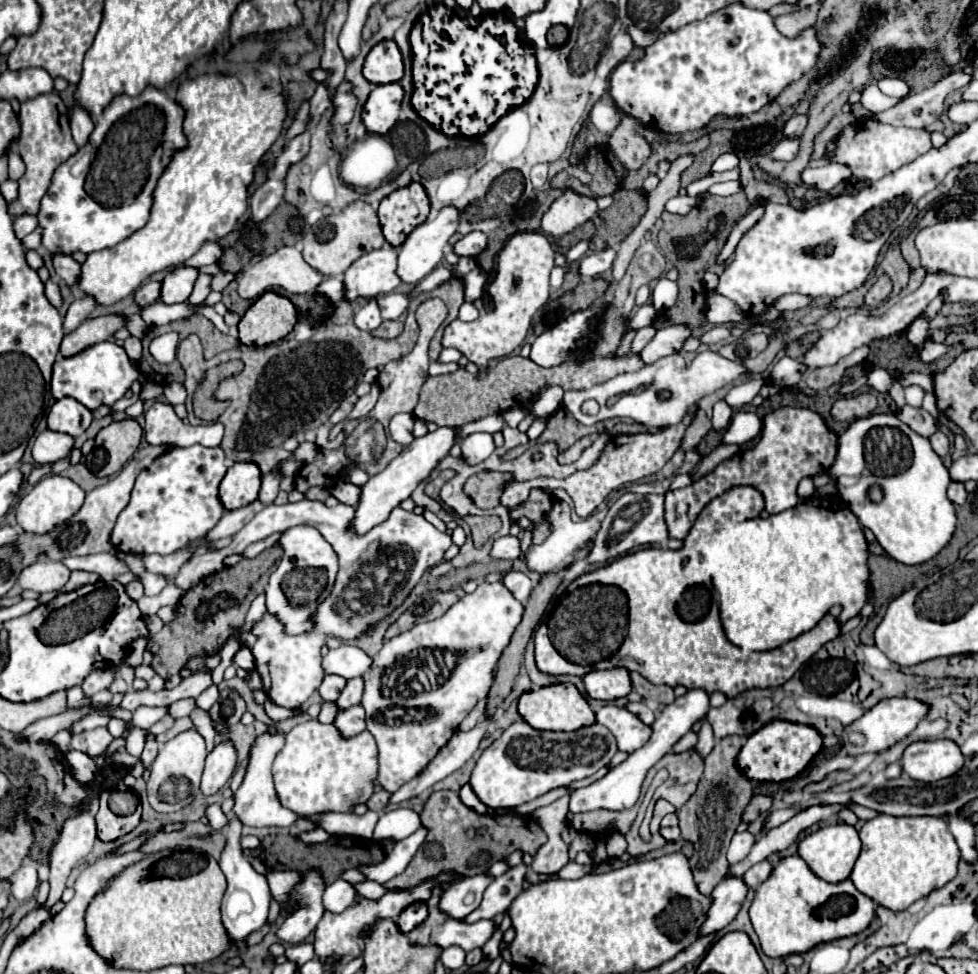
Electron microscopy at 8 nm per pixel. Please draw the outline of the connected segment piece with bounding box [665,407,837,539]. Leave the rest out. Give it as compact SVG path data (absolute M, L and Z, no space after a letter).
M781 407L763 417L757 445L719 463L715 471L693 481L689 487L665 493L665 523L671 539L685 539L697 515L715 497L737 485L755 487L765 499L765 511L781 513L799 503L797 485L803 477L827 473L837 455L837 435L825 425L819 413L801 407Z

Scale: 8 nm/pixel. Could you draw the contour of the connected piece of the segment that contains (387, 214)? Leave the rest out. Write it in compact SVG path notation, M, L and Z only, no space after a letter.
M409 183L387 195L379 205L379 221L389 245L399 247L429 215L429 197L421 183Z

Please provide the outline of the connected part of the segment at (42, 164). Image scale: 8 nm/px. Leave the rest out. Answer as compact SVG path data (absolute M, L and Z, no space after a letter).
M45 93L35 99L29 99L21 105L19 111L21 119L21 135L19 135L19 155L25 163L25 173L17 181L19 183L19 195L13 203L9 203L9 213L13 217L17 215L37 215L41 207L41 199L45 191L49 189L53 171L65 163L71 155L77 153L77 145L73 143L71 131L69 131L69 113L63 101L59 99L57 93Z

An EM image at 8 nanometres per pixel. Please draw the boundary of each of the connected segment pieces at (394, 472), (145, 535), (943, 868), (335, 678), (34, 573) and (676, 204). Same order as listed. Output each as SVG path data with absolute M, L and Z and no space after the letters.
M459 425L453 427L437 427L435 431L425 433L423 437L413 439L411 445L403 447L403 451L375 477L371 477L365 487L363 487L363 495L361 495L361 503L357 505L357 513L353 519L353 529L357 533L367 533L371 527L383 523L391 509L395 509L403 499L407 499L415 487L429 477L429 473L439 465L441 459L445 459L451 451L451 447L457 443L457 435L461 433Z
M191 445L185 449L169 449L161 457L157 457L147 469L143 469L137 477L137 493L131 493L131 501L125 511L119 515L119 525L113 529L113 545L123 553L159 553L169 555L177 549L183 549L189 541L203 537L225 513L217 489L225 475L225 453L221 447L201 447Z
M879 815L863 825L859 831L863 849L861 855L853 867L851 881L855 887L871 897L877 905L887 907L891 911L905 911L913 901L927 897L931 891L943 887L957 875L957 863L961 859L959 847L955 843L955 837L949 831L949 825L941 817L893 817L893 815Z
M325 675L321 687L319 687L319 693L323 697L323 701L337 701L337 695L341 695L343 687L345 687L345 679L339 677L339 675Z
M37 561L29 567L25 567L19 573L19 585L23 589L31 589L37 593L51 593L51 591L59 591L65 587L65 583L69 581L71 571L59 563L59 561Z
M693 195L693 197L673 197L673 199L669 199L667 201L667 205L665 205L665 209L669 211L669 213L679 213L679 215L685 215L685 213L689 213L693 207L697 207L699 205L699 201L701 201L701 197L699 195Z

